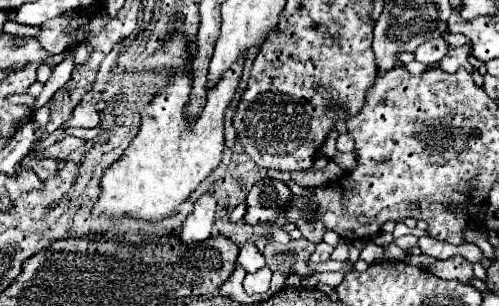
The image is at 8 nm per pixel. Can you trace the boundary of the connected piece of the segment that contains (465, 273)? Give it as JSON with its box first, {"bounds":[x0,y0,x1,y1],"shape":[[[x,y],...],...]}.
{"bounds":[432,256,474,282],"shape":[[[452,256],[448,260],[436,260],[432,266],[432,274],[436,274],[442,280],[458,280],[458,282],[472,282],[474,272],[472,264],[466,262],[462,256]]]}

